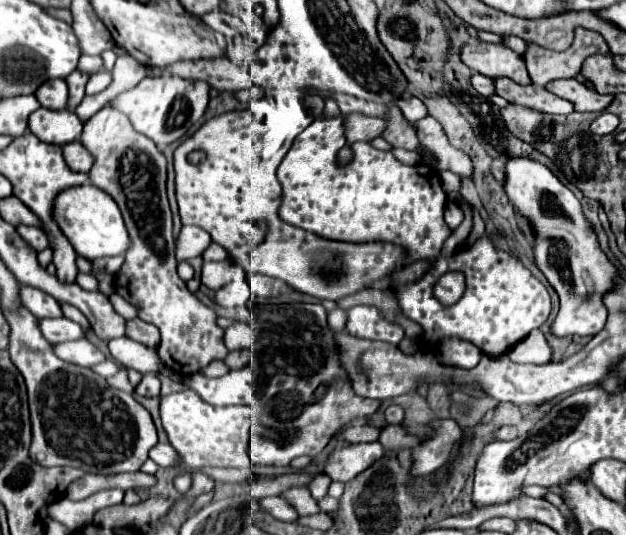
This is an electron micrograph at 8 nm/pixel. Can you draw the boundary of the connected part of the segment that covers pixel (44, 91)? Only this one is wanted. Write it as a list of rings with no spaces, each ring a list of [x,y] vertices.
[[[49,79],[49,83],[43,83],[37,91],[35,91],[37,101],[41,103],[41,107],[47,109],[65,109],[67,107],[67,83],[63,79]]]

